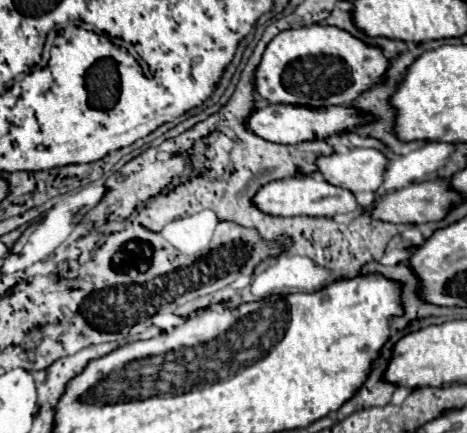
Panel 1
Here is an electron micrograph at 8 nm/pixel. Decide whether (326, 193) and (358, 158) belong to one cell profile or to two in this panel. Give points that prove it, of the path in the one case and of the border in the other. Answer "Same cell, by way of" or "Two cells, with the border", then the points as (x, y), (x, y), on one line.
Two cells, with the border (316, 171), (324, 176), (326, 182), (340, 188), (345, 188), (355, 194)

